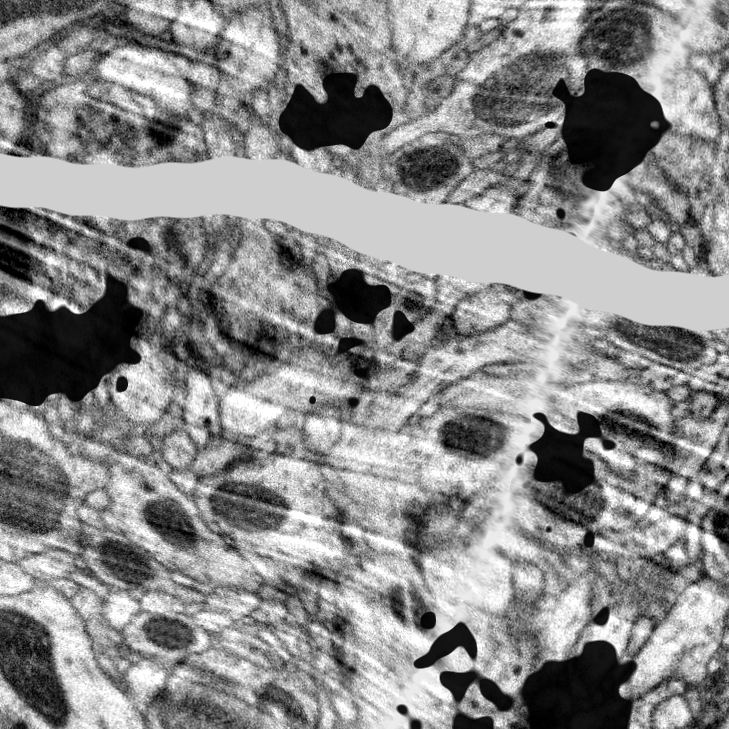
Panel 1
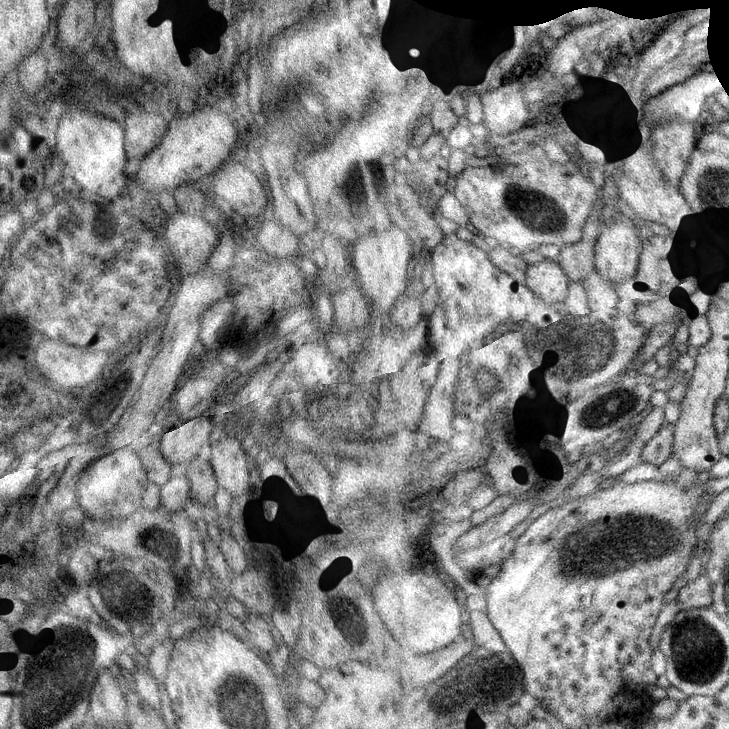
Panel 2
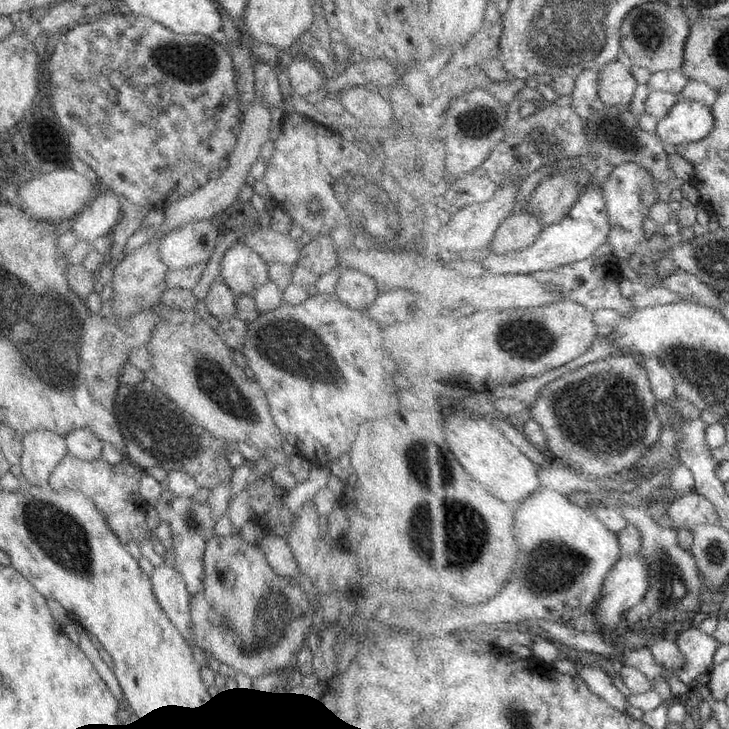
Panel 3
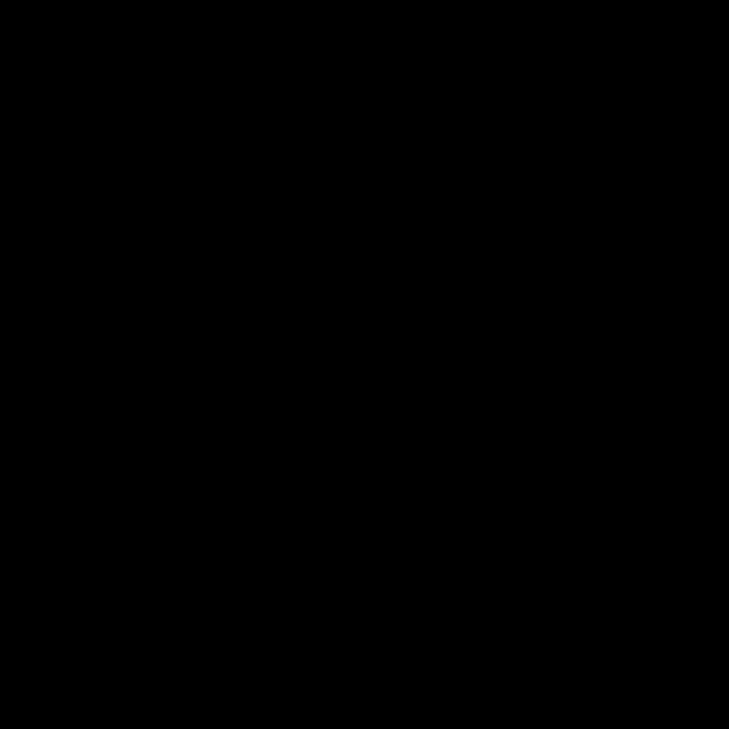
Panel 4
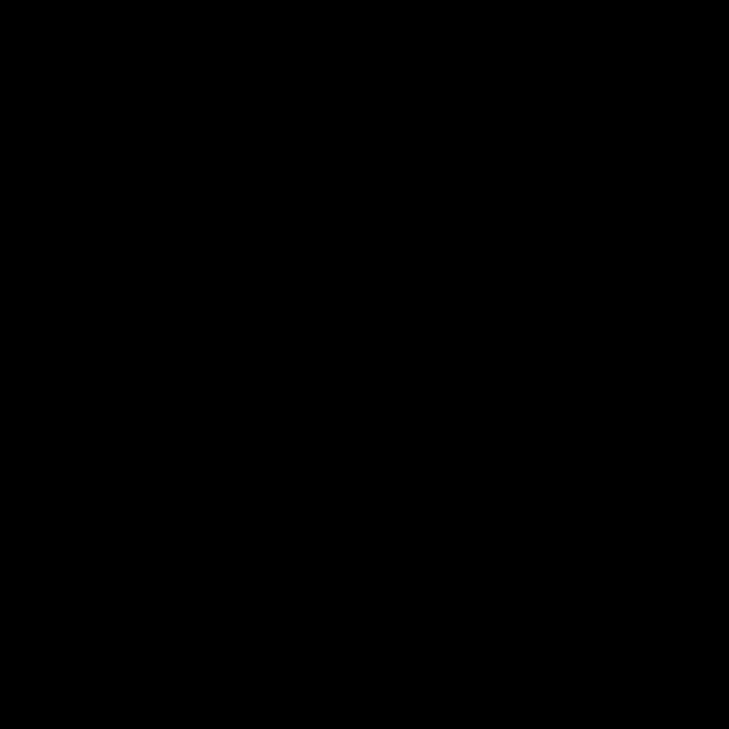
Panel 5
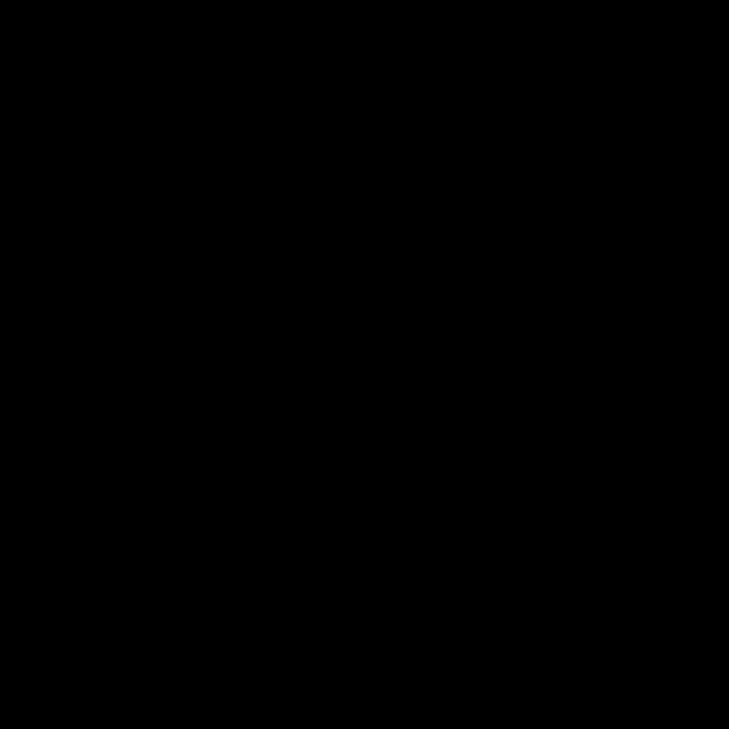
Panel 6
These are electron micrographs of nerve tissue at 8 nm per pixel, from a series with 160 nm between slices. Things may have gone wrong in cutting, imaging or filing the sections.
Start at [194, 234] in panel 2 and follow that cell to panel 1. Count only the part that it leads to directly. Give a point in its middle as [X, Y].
[195, 29]

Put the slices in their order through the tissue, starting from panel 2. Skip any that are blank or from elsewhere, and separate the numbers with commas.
2, 3, 1

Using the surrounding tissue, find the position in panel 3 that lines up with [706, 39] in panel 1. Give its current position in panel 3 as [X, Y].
[712, 54]

